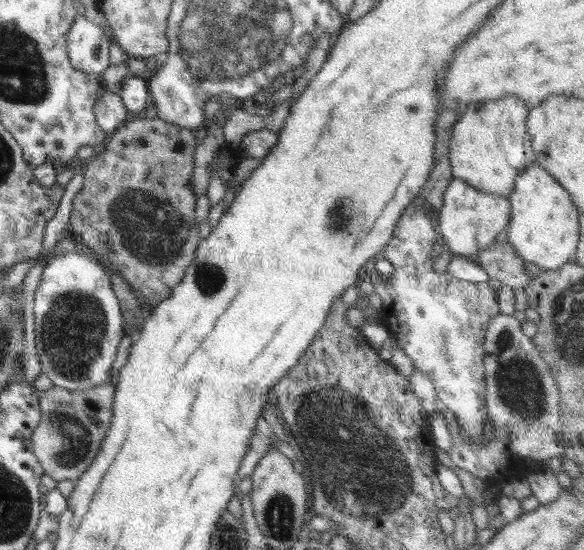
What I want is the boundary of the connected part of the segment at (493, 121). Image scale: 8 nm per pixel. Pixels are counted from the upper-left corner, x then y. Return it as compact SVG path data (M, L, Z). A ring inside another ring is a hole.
M506 95L502 99L470 103L464 113L453 121L449 139L449 164L454 178L464 179L466 184L480 192L509 197L514 190L516 177L528 165L535 161L535 155L527 134L526 121L530 107L517 95Z

